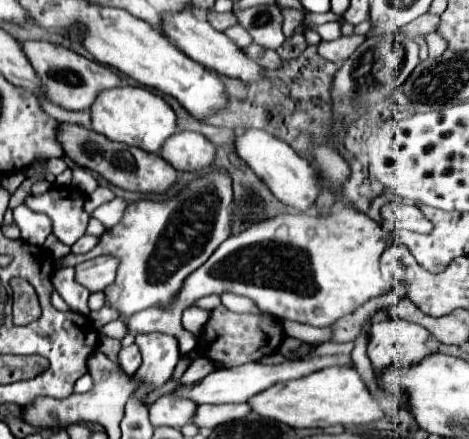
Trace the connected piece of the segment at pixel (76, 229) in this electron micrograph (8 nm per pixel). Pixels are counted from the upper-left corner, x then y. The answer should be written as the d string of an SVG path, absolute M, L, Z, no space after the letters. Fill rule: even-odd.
M52 186L46 194L28 196L26 206L34 212L46 214L52 220L54 236L72 246L84 232L90 220L84 210L84 194L68 186Z

